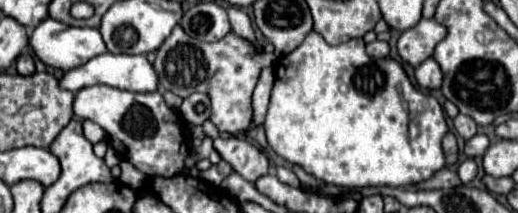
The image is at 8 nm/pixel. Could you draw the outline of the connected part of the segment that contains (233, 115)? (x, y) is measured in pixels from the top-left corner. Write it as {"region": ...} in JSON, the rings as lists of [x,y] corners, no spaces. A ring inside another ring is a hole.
{"region":[[[176,26],[172,30],[172,34],[164,40],[164,44],[156,50],[156,62],[154,68],[158,72],[160,78],[160,88],[162,90],[170,90],[180,98],[190,96],[192,92],[204,92],[208,94],[210,102],[212,102],[212,122],[220,132],[246,132],[252,124],[252,92],[256,88],[260,70],[265,65],[274,66],[277,59],[274,54],[259,54],[256,48],[252,46],[252,42],[236,36],[234,32],[228,32],[220,42],[200,42],[194,40],[190,36],[186,36],[186,32]]]}

